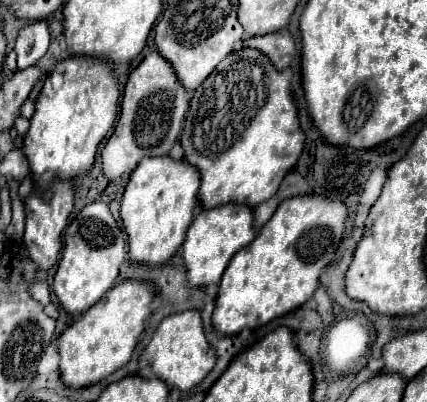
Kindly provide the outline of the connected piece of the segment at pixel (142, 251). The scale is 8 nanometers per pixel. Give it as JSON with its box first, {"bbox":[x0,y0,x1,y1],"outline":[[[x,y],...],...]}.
{"bbox":[121,157,199,265],"outline":[[[171,157],[143,159],[125,187],[121,201],[121,219],[129,235],[129,259],[137,263],[163,265],[181,247],[187,227],[193,221],[193,207],[199,191],[199,171],[185,161]]]}

